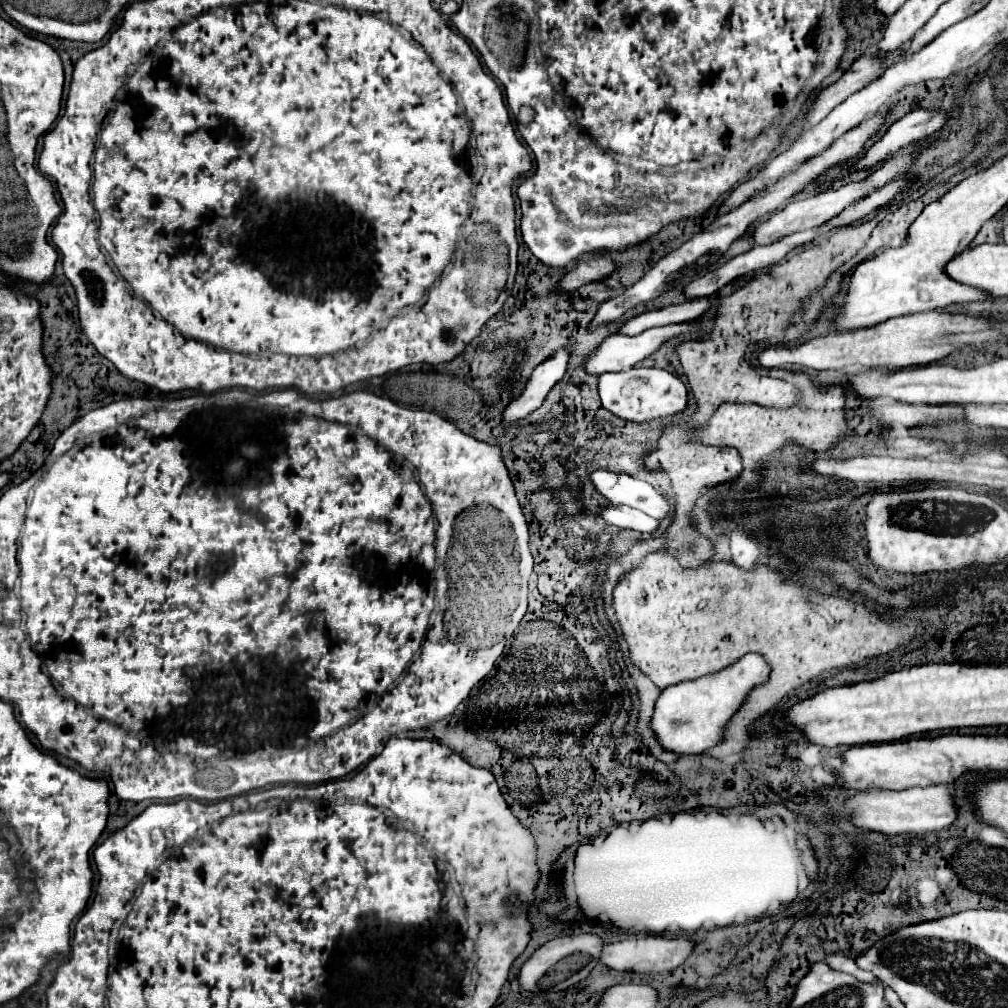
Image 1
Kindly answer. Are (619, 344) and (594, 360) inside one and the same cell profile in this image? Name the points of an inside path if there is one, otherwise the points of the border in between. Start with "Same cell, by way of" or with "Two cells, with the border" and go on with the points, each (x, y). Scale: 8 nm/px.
Same cell, by way of (606, 355)

